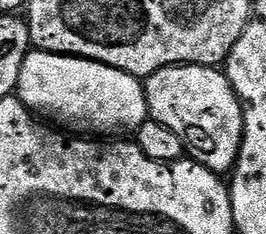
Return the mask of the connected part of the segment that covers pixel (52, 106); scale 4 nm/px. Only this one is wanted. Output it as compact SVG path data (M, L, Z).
M29 51L16 92L33 113L49 116L44 118L53 125L84 138L128 138L149 119L144 85L137 77L82 56Z

